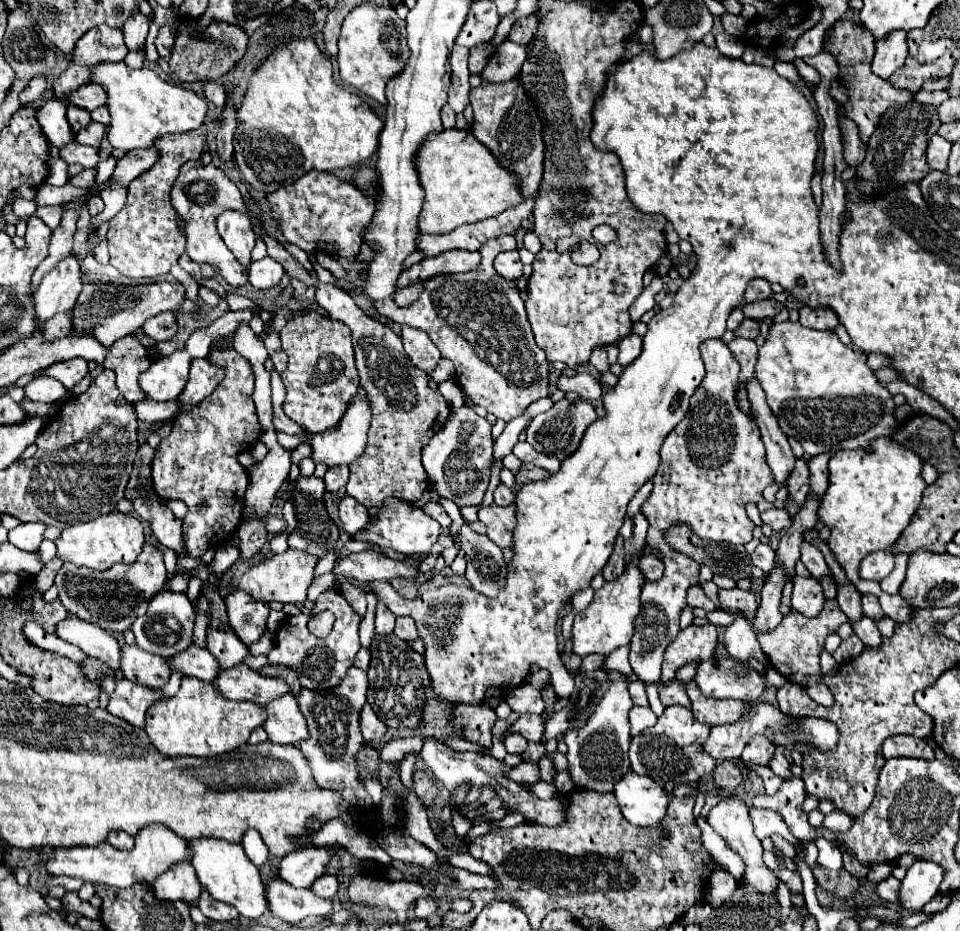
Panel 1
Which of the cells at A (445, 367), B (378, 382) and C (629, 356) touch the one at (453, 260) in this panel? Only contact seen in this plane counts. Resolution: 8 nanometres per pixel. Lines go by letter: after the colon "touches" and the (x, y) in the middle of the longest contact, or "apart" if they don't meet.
A: apart
B: apart
C: apart

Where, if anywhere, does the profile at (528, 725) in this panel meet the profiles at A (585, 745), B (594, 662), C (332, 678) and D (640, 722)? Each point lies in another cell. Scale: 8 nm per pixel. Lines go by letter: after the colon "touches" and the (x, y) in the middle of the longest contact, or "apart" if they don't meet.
A: apart
B: apart
C: apart
D: apart

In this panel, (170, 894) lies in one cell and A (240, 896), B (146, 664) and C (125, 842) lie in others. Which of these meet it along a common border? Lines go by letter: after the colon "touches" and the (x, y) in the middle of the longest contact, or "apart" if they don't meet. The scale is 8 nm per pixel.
A: touches (195, 873)
B: apart
C: apart

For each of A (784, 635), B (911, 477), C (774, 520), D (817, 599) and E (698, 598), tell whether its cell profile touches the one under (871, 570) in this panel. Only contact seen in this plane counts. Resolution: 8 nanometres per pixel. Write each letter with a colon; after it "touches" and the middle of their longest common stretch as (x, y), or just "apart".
A: apart
B: touches (864, 558)
C: apart
D: apart
E: apart

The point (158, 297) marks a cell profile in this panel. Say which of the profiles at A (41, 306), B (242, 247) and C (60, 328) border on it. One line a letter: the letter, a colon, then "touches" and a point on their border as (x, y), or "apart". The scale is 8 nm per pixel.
A: touches (78, 297)
B: apart
C: touches (72, 322)

